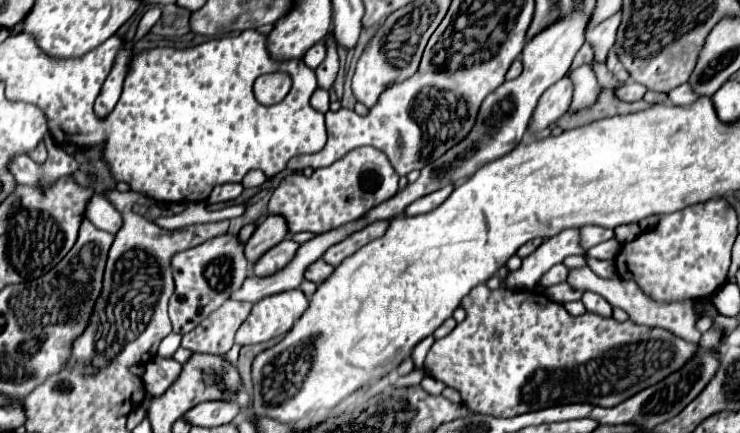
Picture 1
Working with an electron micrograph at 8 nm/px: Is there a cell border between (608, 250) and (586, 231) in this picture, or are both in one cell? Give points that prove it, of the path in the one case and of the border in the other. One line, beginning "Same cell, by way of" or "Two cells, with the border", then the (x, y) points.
Two cells, with the border (586, 251), (589, 250), (589, 248), (592, 248), (597, 244), (606, 242), (607, 240), (610, 240), (614, 237)

